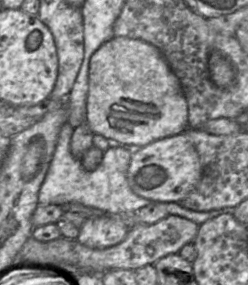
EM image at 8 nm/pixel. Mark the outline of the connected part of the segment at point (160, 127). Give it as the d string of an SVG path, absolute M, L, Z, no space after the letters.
M114 37L90 58L86 122L95 134L117 140L123 146L144 147L185 132L189 128L188 103L180 80L157 47L140 39Z

